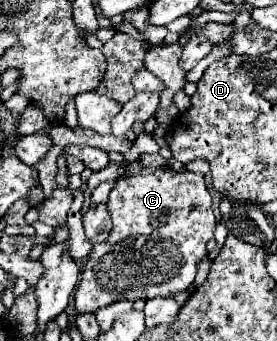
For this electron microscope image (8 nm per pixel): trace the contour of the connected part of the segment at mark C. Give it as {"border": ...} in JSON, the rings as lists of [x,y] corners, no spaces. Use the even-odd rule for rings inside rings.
{"border":[[[142,168],[140,174],[134,176],[120,176],[110,190],[108,200],[108,214],[114,218],[114,226],[108,238],[102,244],[94,244],[86,270],[80,276],[80,284],[74,296],[74,310],[96,312],[102,306],[108,306],[116,300],[148,300],[150,298],[170,298],[176,292],[184,292],[192,286],[196,278],[198,264],[208,254],[206,242],[214,236],[212,230],[216,226],[216,218],[212,212],[212,196],[206,188],[204,174],[184,172],[178,174],[172,168]]]}

